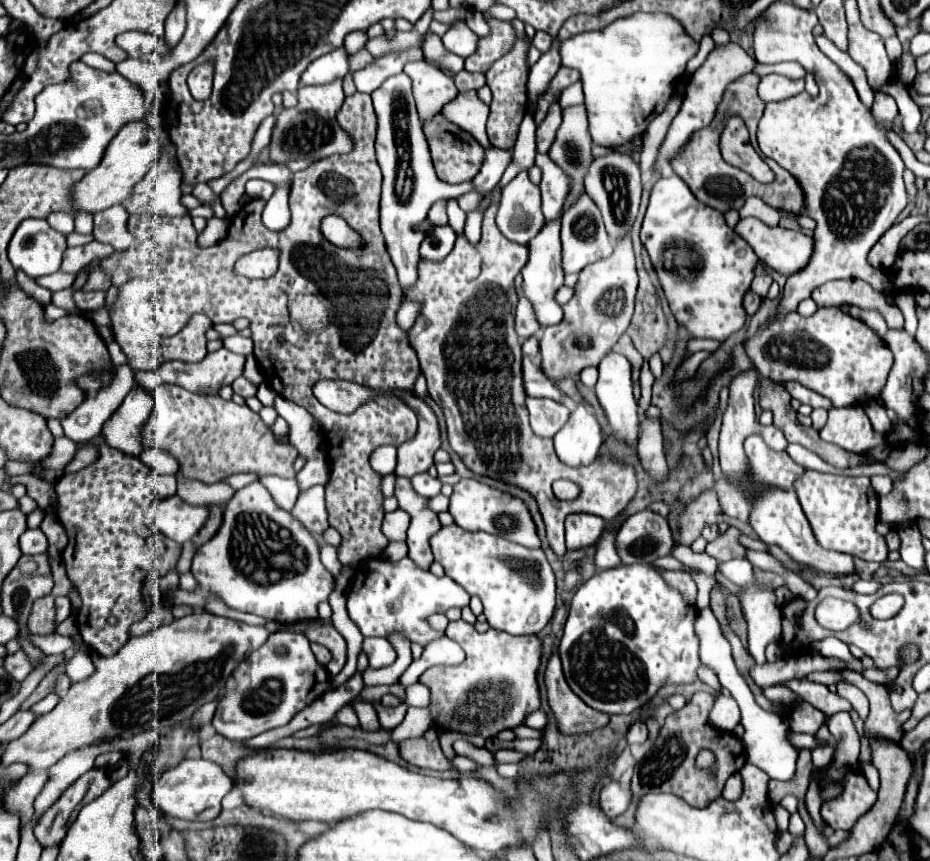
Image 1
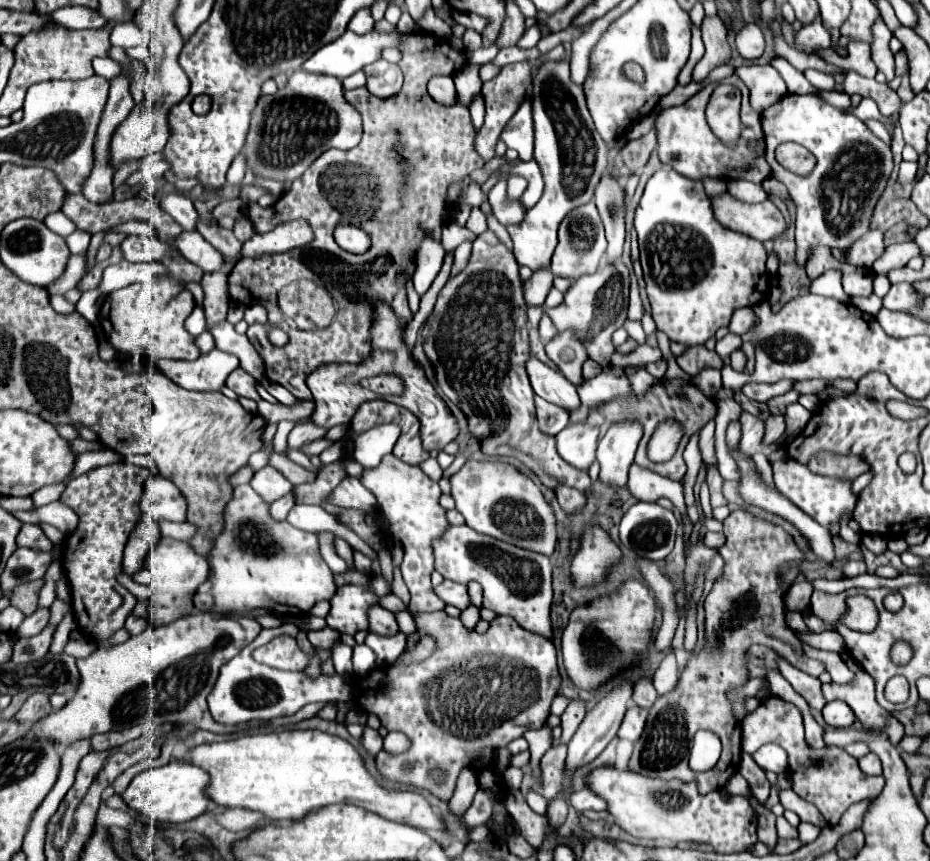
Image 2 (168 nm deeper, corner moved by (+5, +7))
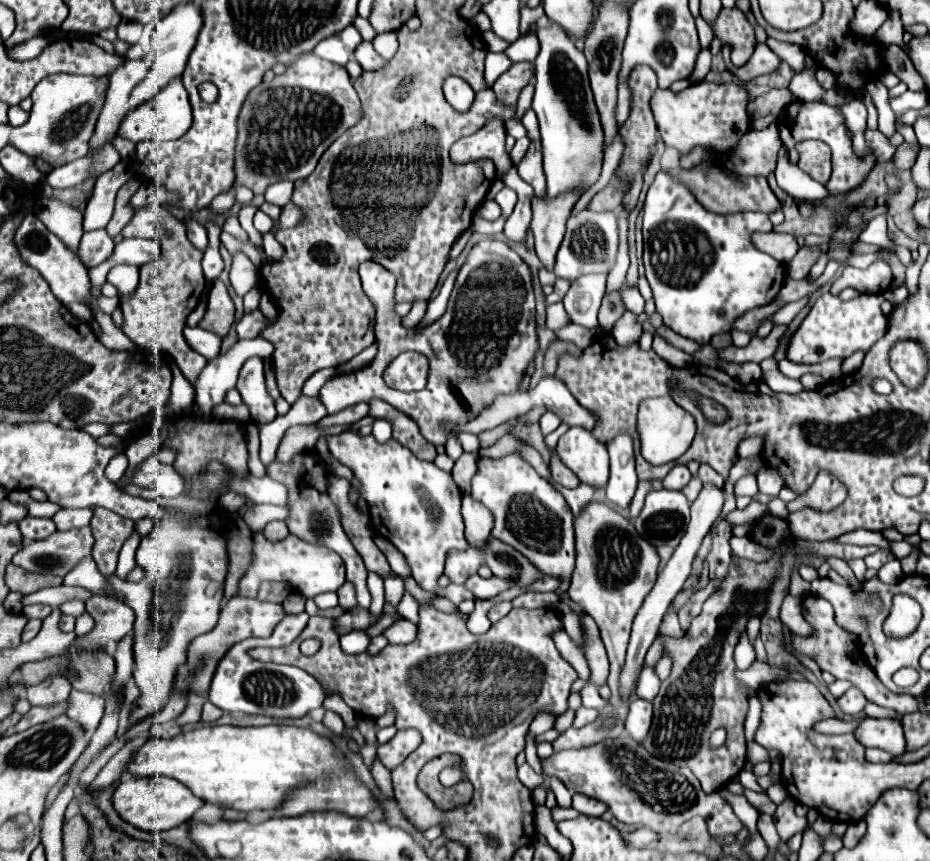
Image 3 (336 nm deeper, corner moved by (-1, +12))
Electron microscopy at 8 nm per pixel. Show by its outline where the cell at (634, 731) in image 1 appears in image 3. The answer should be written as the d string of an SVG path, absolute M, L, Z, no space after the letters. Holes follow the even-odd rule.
M636 698L632 704L630 704L630 714L626 718L626 730L628 734L642 742L650 730L650 724L652 724L652 702L648 700L642 700L642 698Z

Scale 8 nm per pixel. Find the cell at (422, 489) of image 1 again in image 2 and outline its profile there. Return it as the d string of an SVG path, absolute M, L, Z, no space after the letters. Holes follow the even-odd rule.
M426 459L426 461L422 461L420 465L418 465L432 481L440 481L440 477L442 477L442 469L440 469L440 465L438 465L438 461L436 459Z

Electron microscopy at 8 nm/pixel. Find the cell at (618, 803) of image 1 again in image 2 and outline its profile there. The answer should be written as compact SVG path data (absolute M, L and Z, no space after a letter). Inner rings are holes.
M584 787L584 789L576 791L576 793L572 793L570 803L572 803L572 807L574 807L576 811L586 811L586 809L604 811L604 809L608 807L608 803L606 803L602 797L598 797L596 793L592 793L592 789L588 789L588 787Z

